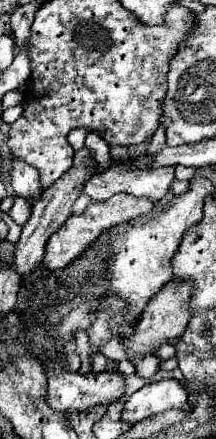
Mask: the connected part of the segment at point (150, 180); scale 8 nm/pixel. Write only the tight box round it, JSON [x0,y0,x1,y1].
[83,168,175,202]

